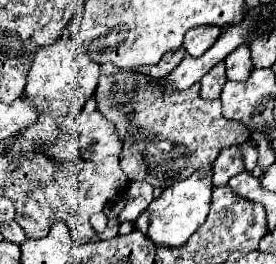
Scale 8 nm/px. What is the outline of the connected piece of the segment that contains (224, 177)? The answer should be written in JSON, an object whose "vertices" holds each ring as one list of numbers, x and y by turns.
{"vertices":[[222,148,216,162,212,164,212,186,220,188,226,186,228,180,244,170,244,162,236,148]]}

